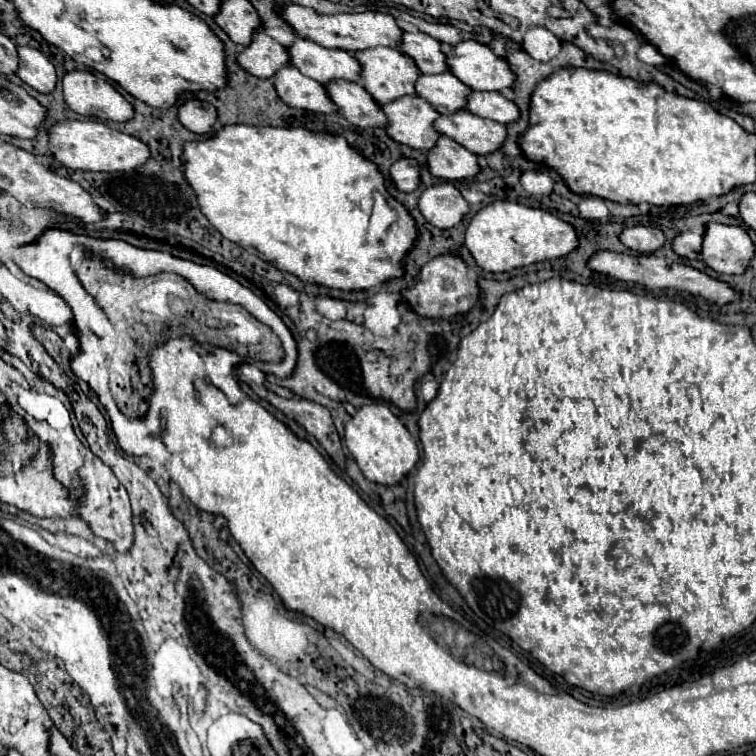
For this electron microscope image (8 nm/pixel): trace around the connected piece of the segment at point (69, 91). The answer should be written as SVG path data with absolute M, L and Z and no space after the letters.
M73 70L63 76L67 106L85 118L127 122L135 116L133 106L105 80L89 70Z

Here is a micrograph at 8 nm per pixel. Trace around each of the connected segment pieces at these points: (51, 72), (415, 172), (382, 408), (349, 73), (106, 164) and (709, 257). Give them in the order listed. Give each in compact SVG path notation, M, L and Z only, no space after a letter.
M19 46L17 50L19 50L17 76L41 94L51 92L57 84L55 66L39 50L35 50L31 46Z
M401 158L391 166L391 178L401 192L413 192L421 184L419 162L415 158Z
M383 402L357 408L355 416L345 424L345 444L365 478L385 486L397 484L419 460L419 450L413 436Z
M297 38L297 42L289 48L291 64L297 66L305 76L329 84L333 80L361 80L361 64L353 52L339 48L325 48L315 44L309 38Z
M67 120L53 126L49 130L49 150L67 168L93 172L129 172L143 166L151 158L145 142L93 120Z
M707 224L703 236L703 262L721 274L743 274L755 256L749 234L739 226Z

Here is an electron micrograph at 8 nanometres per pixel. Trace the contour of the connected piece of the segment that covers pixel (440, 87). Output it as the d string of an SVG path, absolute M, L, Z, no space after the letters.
M451 72L435 76L421 74L415 90L417 96L427 98L427 102L431 102L431 106L435 106L439 114L455 114L459 110L465 110L467 98L473 92L467 84L459 82L459 78L455 78Z

